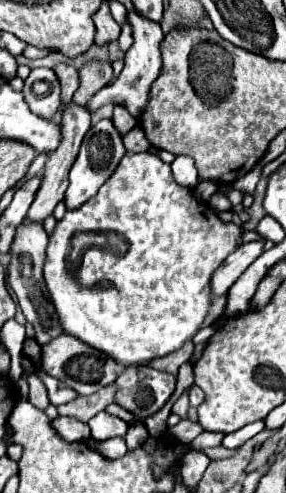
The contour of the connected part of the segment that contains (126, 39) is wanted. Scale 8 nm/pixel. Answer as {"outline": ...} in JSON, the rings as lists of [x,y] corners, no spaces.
{"outline":[[[125,24],[125,26],[121,28],[121,36],[117,38],[117,42],[119,48],[121,48],[121,52],[127,52],[127,50],[131,48],[131,44],[133,44],[133,36],[131,36],[130,24]]]}

